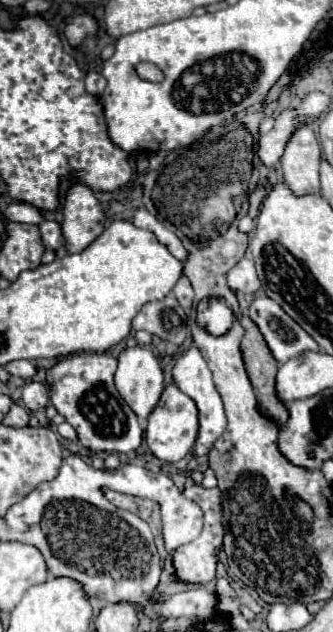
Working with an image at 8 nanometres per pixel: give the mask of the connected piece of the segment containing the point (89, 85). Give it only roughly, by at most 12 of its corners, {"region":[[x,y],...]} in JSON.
{"region":[[88,71],[86,89],[92,95],[102,95],[106,79],[96,71]]}

